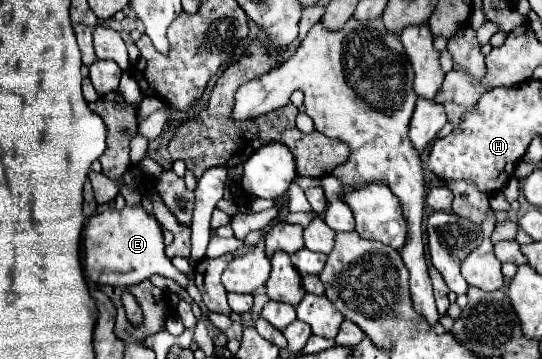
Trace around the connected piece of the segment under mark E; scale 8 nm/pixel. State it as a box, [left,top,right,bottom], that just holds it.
[84,204,186,288]

